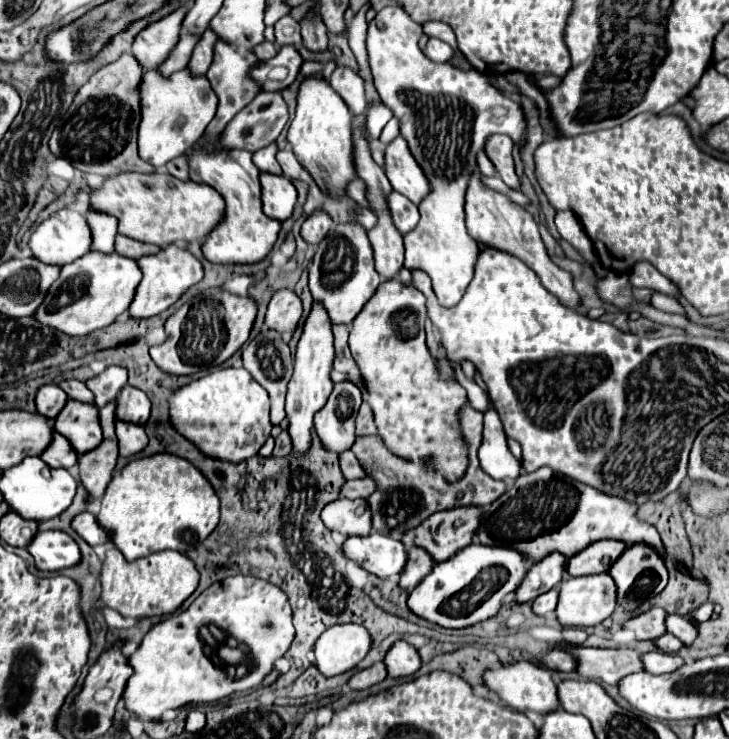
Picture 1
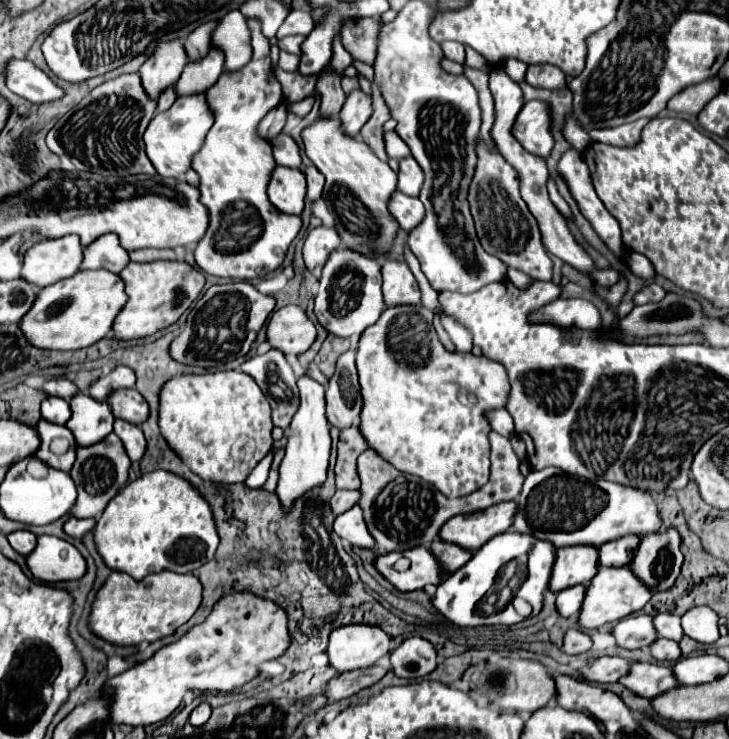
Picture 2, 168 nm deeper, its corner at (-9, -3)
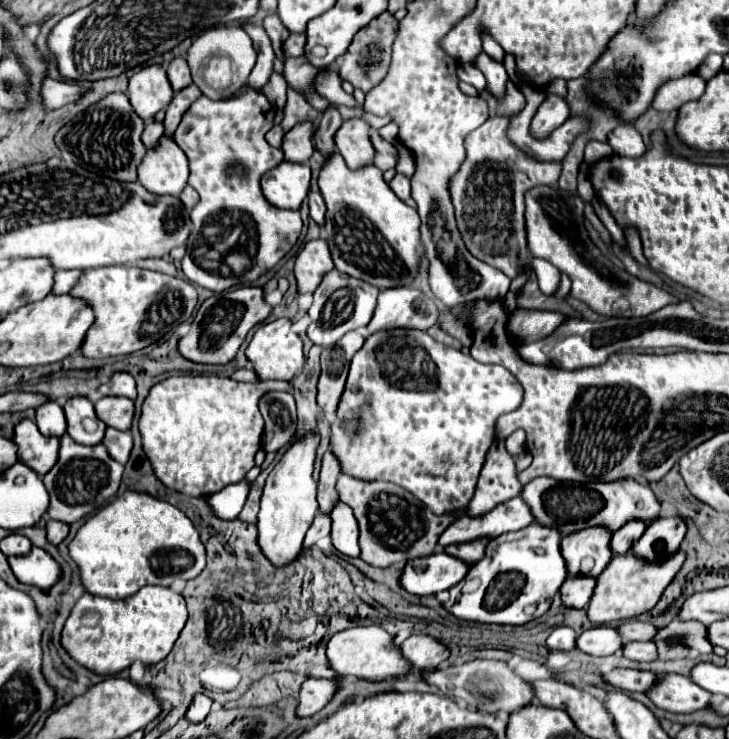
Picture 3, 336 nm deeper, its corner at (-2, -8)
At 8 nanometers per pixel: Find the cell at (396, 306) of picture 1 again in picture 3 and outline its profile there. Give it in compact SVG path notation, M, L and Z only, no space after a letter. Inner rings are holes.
M414 330L376 332L374 336L366 338L366 344L362 346L360 352L356 352L356 356L350 364L350 374L348 374L348 380L346 380L346 388L344 388L344 394L340 398L338 410L336 410L338 422L334 422L334 426L330 426L330 450L338 458L342 474L348 474L348 476L354 476L354 478L366 480L366 482L384 480L384 482L398 484L398 486L406 488L408 492L412 492L420 502L424 502L436 516L462 512L462 510L466 510L468 502L474 496L476 480L480 476L486 452L494 442L494 424L496 424L500 414L514 412L522 404L522 392L524 392L522 384L518 384L518 380L506 368L492 366L492 364L480 364L472 356L466 356L460 350L452 348L452 346L438 344L426 332L414 332Z

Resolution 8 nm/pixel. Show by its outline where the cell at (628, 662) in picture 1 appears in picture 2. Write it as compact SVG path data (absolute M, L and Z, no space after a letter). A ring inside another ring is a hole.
M631 661L629 673L623 675L619 683L645 699L651 699L653 695L657 695L657 691L667 691L669 687L679 685L673 679L673 671L669 665L665 663L653 665L653 663L641 663L641 661Z

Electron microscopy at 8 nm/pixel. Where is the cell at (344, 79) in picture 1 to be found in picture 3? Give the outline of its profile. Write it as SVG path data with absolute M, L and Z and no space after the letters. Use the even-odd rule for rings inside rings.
M362 118L346 120L334 136L336 148L350 170L360 170L374 160L374 146L370 140L370 126Z

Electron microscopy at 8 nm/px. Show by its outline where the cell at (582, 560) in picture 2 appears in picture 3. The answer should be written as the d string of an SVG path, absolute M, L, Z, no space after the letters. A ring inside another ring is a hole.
M592 526L580 532L572 532L562 538L562 554L568 564L568 572L586 572L600 576L612 558L612 530L606 526Z

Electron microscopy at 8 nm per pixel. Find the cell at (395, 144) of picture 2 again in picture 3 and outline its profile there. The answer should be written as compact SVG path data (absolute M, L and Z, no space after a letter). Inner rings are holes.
M398 146L398 152L400 152L400 162L396 164L396 172L412 178L412 158L410 158L410 150L406 146Z

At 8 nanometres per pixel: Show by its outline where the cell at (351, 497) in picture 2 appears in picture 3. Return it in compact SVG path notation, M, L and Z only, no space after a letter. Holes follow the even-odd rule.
M322 512L316 514L310 530L306 532L306 538L304 538L304 548L312 548L322 536L328 536L330 534L330 516L322 516Z

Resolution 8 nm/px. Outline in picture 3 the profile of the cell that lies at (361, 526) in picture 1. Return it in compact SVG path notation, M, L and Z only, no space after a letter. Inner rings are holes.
M336 502L330 512L330 520L332 520L332 534L330 536L332 536L334 548L346 556L358 556L358 552L360 552L360 548L358 548L358 522L354 520L350 506Z

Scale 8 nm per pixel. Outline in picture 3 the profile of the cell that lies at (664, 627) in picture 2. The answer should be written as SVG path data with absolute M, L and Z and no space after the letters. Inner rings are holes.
M624 620L616 626L616 630L624 640L652 640L656 634L656 628L652 624L640 620Z

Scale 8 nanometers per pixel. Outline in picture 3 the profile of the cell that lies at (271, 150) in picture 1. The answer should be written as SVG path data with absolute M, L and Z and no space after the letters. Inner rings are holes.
M306 120L296 124L290 132L286 132L284 136L284 156L288 162L298 162L298 164L306 164L310 160L310 156L314 154L314 132L316 132L316 124Z

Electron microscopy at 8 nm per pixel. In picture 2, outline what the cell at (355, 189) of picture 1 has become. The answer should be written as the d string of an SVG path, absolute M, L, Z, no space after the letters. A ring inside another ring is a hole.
M395 191L389 201L389 213L395 215L395 221L399 227L409 233L417 227L417 223L423 221L425 217L425 207L417 197L407 197L401 191Z

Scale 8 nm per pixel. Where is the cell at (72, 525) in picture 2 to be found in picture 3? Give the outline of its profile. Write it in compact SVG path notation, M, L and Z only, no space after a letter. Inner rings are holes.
M48 520L46 524L46 538L50 544L60 544L68 534L68 526L64 522L58 522L58 520Z

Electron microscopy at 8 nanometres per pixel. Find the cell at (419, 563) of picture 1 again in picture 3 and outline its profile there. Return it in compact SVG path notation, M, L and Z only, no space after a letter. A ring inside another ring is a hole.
M478 538L478 540L466 542L466 544L454 544L454 546L444 548L444 550L458 556L460 560L470 560L470 564L474 564L474 562L482 560L488 542L490 542L490 538Z

